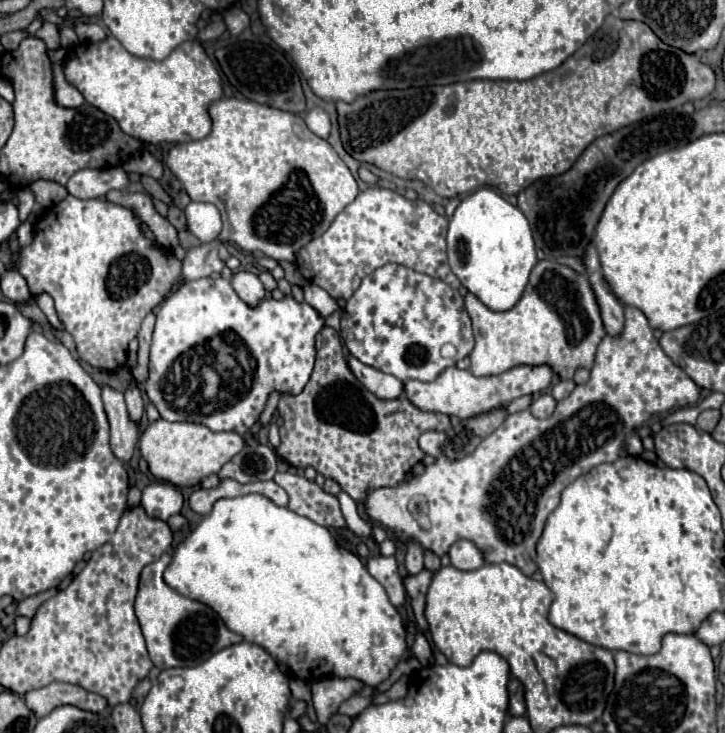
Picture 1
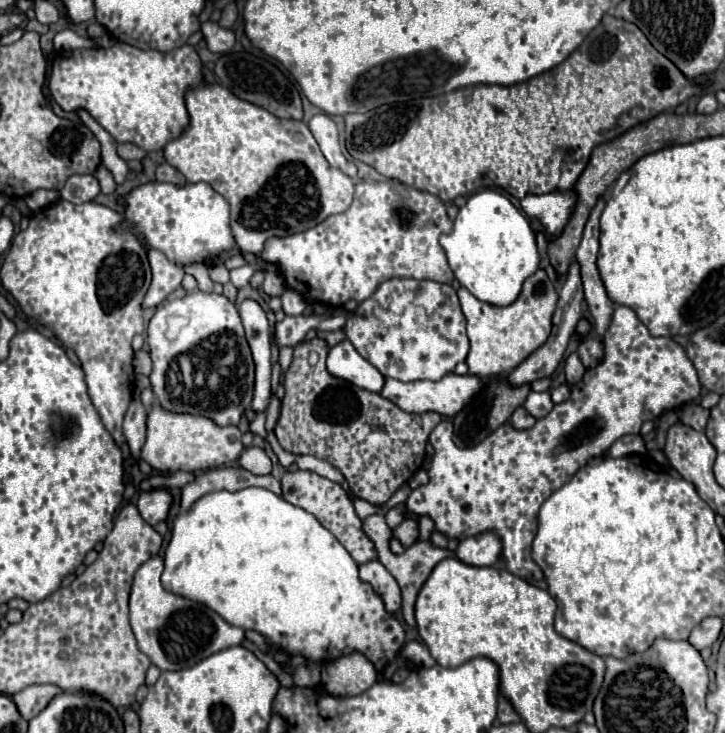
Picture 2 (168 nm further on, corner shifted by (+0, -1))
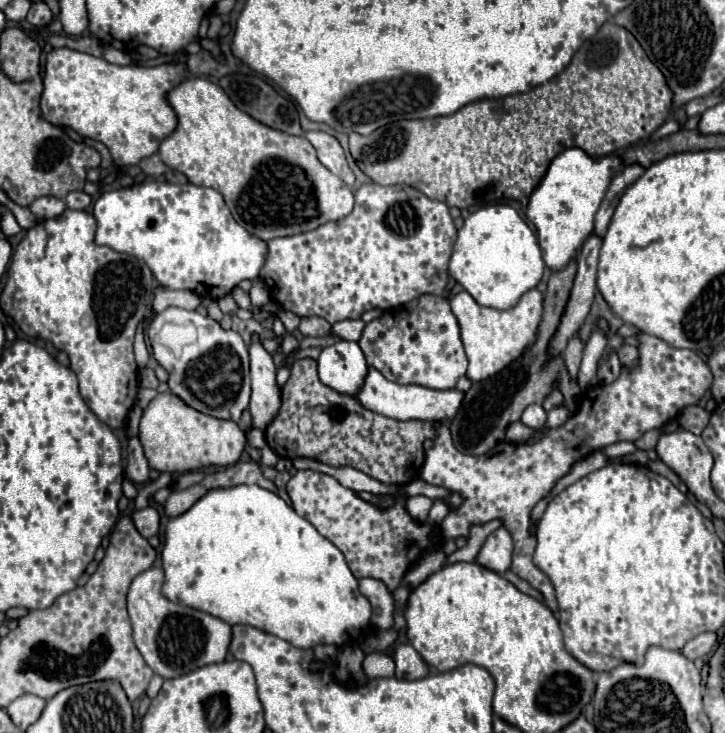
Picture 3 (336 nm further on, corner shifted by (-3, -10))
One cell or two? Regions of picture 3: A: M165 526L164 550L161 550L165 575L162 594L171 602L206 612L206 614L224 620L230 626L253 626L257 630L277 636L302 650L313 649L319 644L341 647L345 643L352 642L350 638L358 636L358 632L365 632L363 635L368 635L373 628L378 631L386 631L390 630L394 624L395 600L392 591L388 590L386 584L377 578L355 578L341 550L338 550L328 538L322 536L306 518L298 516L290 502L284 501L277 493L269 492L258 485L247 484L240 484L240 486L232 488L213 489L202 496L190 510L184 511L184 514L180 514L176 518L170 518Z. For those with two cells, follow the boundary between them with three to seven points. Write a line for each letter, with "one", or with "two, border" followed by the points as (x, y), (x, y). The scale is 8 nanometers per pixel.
A: two, border (359, 579), (357, 582), (359, 591), (370, 604), (372, 612), (370, 624), (372, 628)

